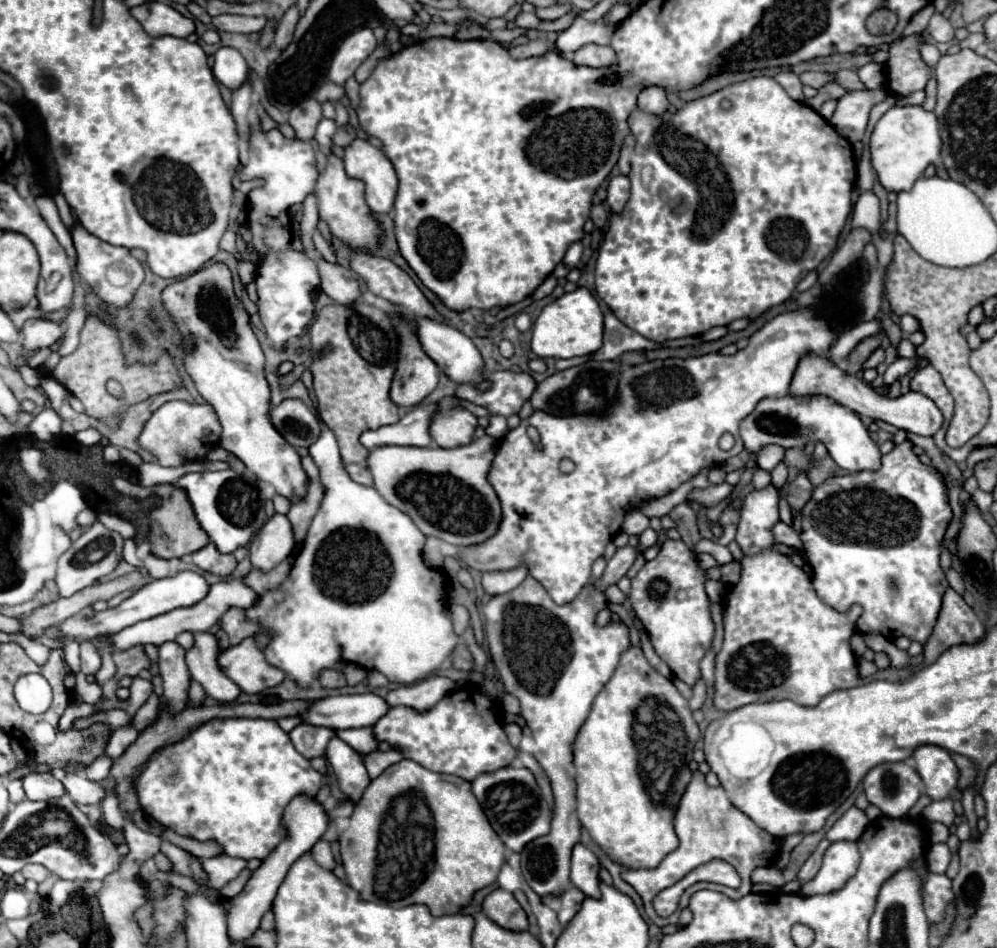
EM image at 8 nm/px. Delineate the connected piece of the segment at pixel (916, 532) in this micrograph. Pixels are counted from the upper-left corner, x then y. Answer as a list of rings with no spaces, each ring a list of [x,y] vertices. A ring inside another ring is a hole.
[[[909,441],[897,445],[881,457],[877,471],[859,471],[821,483],[803,507],[801,541],[813,567],[813,587],[827,605],[837,611],[847,611],[849,605],[859,603],[863,607],[863,615],[857,621],[859,631],[877,631],[887,639],[903,635],[925,643],[937,621],[943,593],[949,589],[945,573],[939,567],[939,555],[953,513],[943,477],[931,465],[923,465],[911,447]],[[891,581],[897,581],[895,589]]]

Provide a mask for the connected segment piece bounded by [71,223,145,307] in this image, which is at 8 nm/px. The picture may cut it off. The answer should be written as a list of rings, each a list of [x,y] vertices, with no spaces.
[[[81,223],[73,225],[71,239],[73,239],[73,247],[77,251],[75,269],[81,275],[83,283],[89,285],[107,305],[125,307],[133,299],[137,287],[145,279],[143,265],[131,255],[131,251],[127,247],[115,247],[115,245],[111,245],[99,237],[95,237],[93,233],[85,231],[85,227]]]

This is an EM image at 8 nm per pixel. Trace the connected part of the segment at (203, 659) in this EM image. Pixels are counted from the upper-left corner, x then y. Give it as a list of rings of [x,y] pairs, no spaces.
[[[197,631],[193,633],[195,643],[187,649],[187,667],[191,679],[199,681],[207,695],[211,695],[219,703],[233,703],[241,689],[221,671],[217,663],[219,643],[213,633]]]

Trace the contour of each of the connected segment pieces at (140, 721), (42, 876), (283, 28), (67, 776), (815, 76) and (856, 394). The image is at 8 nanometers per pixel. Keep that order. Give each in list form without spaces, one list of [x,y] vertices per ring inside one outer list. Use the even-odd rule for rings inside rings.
[[[151,695],[147,699],[147,703],[135,713],[133,717],[133,725],[137,731],[143,731],[149,723],[153,723],[153,719],[157,717],[157,709],[159,709],[159,697],[157,695]]]
[[[29,865],[29,867],[23,869],[23,875],[25,875],[25,879],[33,879],[33,881],[41,883],[41,881],[45,881],[49,877],[49,871],[45,867],[41,867],[41,865]]]
[[[293,5],[293,7],[289,7],[289,9],[285,11],[283,19],[279,21],[277,33],[275,33],[275,45],[277,45],[279,49],[285,49],[285,47],[291,43],[297,19],[299,19],[299,9],[297,9],[297,5]]]
[[[57,769],[53,773],[63,783],[68,795],[75,803],[91,805],[91,803],[99,803],[105,797],[105,791],[103,791],[99,782],[90,781],[81,775],[77,775],[77,773],[67,773],[67,771],[61,771],[61,769]]]
[[[805,71],[805,73],[801,73],[801,75],[799,75],[799,79],[801,79],[801,83],[803,83],[803,85],[809,85],[809,87],[815,87],[815,89],[819,89],[819,87],[823,87],[827,81],[835,79],[835,75],[833,75],[833,73]]]
[[[807,353],[801,357],[795,373],[793,373],[793,381],[789,385],[789,393],[791,395],[829,395],[831,399],[837,399],[837,403],[849,407],[851,411],[859,413],[859,415],[867,415],[873,421],[881,419],[885,423],[891,423],[903,431],[909,433],[917,433],[917,435],[933,435],[939,431],[941,423],[943,423],[943,415],[937,409],[937,405],[915,391],[909,391],[897,399],[889,399],[885,395],[879,395],[869,383],[861,381],[857,375],[849,375],[847,371],[839,369],[835,363],[831,363],[829,357],[825,355],[817,355],[817,353]]]

